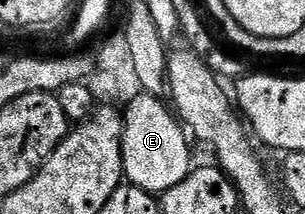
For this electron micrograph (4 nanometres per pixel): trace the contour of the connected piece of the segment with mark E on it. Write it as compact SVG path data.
M143 92L124 107L122 119L122 173L125 181L151 196L165 194L183 182L192 169L187 131L173 109L161 101L161 97Z

